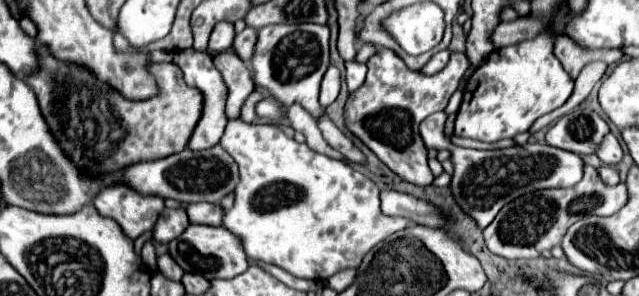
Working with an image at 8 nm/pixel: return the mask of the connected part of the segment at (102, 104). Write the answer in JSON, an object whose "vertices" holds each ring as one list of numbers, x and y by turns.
{"vertices":[[38,45,38,67,24,81,38,97,50,133,82,177,102,179,128,165,162,159,186,147,202,113,202,93,184,83,174,63,154,63,148,71,156,79,158,93,134,101,100,81,88,67,60,61,46,45]]}

